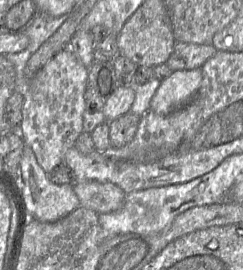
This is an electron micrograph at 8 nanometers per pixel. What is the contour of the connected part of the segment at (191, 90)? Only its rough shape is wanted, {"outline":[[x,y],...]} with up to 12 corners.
{"outline":[[200,68],[177,70],[162,81],[150,110],[167,115],[188,104]]}

